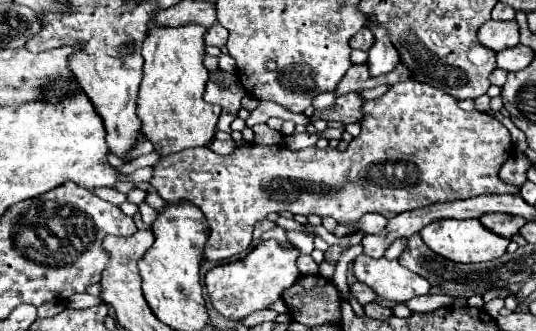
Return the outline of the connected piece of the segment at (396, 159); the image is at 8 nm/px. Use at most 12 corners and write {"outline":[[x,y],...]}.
{"outline":[[418,81],[365,100],[346,151],[164,155],[204,259],[270,213],[334,217],[518,193],[510,131]]}

